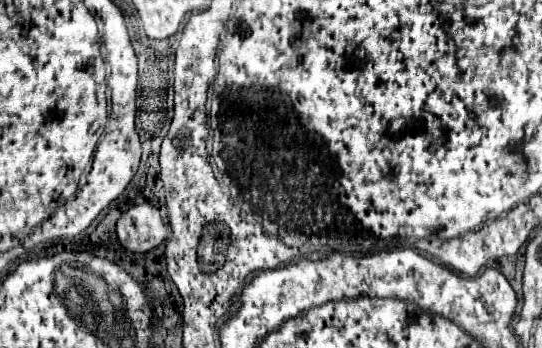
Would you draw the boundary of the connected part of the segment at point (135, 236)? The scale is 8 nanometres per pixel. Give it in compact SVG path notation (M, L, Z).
M135 204L117 220L119 242L131 252L149 252L167 238L167 226L153 204Z

